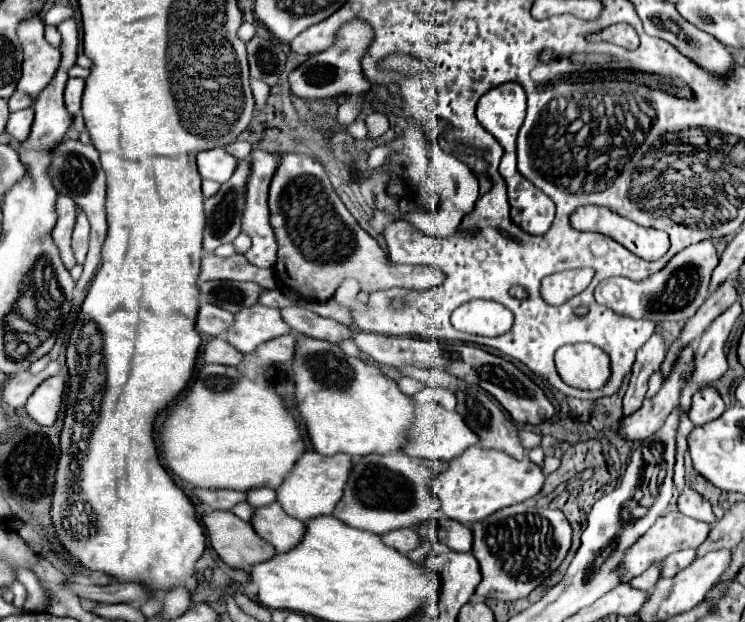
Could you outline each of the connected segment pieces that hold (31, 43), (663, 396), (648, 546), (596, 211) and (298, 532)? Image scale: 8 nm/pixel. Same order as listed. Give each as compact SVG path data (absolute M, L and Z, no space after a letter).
M38 14L18 24L18 38L24 48L24 64L18 90L36 100L44 86L48 86L54 78L62 54L44 40L44 28Z
M692 344L680 352L680 360L676 360L676 368L668 374L668 380L664 380L660 392L654 398L644 400L642 408L622 420L620 432L628 440L646 440L652 436L668 418L672 410L680 404L680 394L684 386L690 382L688 376L692 376Z
M670 512L666 516L660 516L656 520L656 524L644 536L640 536L640 540L636 540L636 544L632 544L632 548L628 548L628 552L624 552L624 560L620 562L620 568L618 568L620 582L630 582L634 576L642 574L648 566L660 564L672 552L678 552L678 550L684 550L684 548L696 550L706 540L708 532L710 532L708 524L692 520L692 518L684 516L682 512Z
M598 206L578 208L572 214L572 226L576 230L608 234L642 260L658 260L670 248L666 232L642 228L618 214L608 212L608 208Z
M278 502L256 508L250 524L256 534L272 544L278 552L288 552L304 534L304 522L288 516Z

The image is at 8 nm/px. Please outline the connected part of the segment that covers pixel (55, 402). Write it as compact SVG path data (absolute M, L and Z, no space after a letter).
M50 376L32 392L24 410L34 422L38 422L42 426L50 426L56 420L60 402L62 402L64 382L66 380L62 376Z

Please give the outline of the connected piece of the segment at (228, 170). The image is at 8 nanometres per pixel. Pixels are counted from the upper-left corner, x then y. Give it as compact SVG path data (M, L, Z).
M224 148L216 150L204 150L198 154L198 172L202 178L216 180L216 182L226 182L238 166L238 160L230 156Z

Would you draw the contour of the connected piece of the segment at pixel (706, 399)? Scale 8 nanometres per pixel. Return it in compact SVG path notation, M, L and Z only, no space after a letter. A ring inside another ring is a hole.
M714 386L700 388L692 396L692 408L690 408L690 420L692 424L700 426L706 422L716 420L724 412L724 402Z

